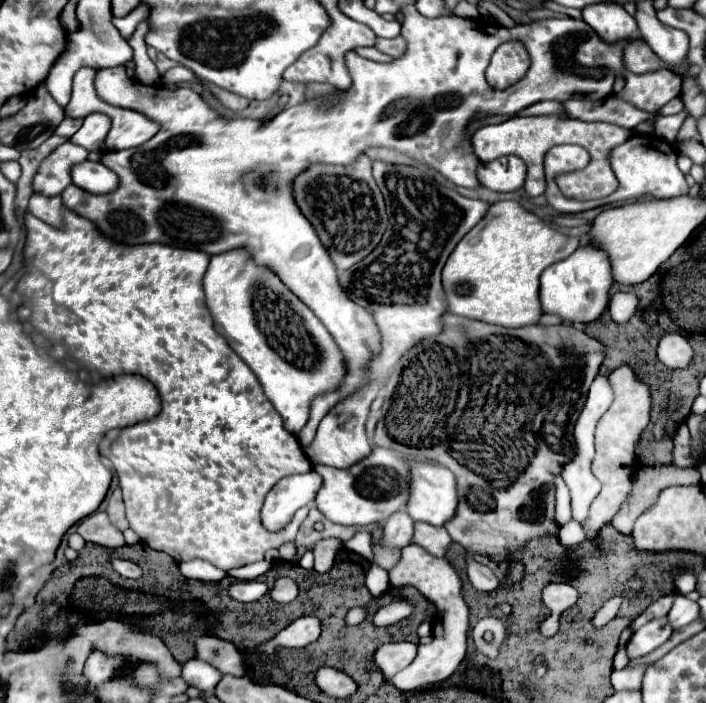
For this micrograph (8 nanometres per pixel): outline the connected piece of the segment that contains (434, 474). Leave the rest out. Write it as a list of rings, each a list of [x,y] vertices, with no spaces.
[[[413,464],[407,512],[415,522],[445,526],[457,512],[455,476],[437,464]]]

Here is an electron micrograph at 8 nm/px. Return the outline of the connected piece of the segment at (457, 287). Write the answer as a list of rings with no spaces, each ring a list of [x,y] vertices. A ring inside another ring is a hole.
[[[497,202],[491,206],[487,216],[477,226],[473,226],[471,232],[463,236],[463,240],[457,244],[457,248],[453,250],[453,254],[449,256],[443,268],[443,290],[447,296],[449,312],[507,328],[521,328],[527,324],[535,324],[543,316],[539,302],[541,272],[549,264],[555,264],[557,260],[563,260],[565,256],[573,254],[577,248],[579,248],[579,238],[563,236],[561,232],[553,230],[543,220],[539,220],[533,212],[525,210],[521,204]]]

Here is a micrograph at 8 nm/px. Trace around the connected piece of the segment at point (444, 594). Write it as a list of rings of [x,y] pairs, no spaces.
[[[409,546],[401,552],[401,560],[389,570],[389,584],[391,588],[403,588],[403,586],[413,586],[419,590],[419,594],[423,598],[427,598],[431,604],[435,604],[437,608],[437,616],[435,616],[435,626],[433,626],[433,642],[427,646],[417,645],[401,641],[390,642],[380,646],[374,654],[374,662],[381,664],[381,656],[385,656],[385,650],[415,650],[415,660],[401,672],[395,671],[403,668],[395,668],[395,670],[381,670],[384,677],[389,679],[389,684],[393,686],[431,686],[437,682],[447,680],[451,674],[457,672],[457,668],[461,666],[467,652],[467,604],[463,598],[463,582],[457,574],[457,570],[447,562],[447,558],[437,558],[433,554],[429,554],[425,548],[421,546]]]

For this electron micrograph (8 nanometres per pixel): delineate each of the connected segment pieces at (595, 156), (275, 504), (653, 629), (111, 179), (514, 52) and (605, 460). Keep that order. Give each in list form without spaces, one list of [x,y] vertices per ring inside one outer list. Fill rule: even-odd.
[[[525,116],[525,118],[511,118],[503,124],[495,124],[495,126],[483,126],[479,128],[471,142],[473,142],[473,150],[475,156],[481,162],[491,162],[495,158],[507,156],[507,154],[515,154],[521,156],[527,164],[527,180],[525,180],[525,192],[530,197],[541,196],[545,192],[545,172],[543,172],[543,160],[545,154],[557,146],[557,144],[579,144],[583,146],[589,154],[591,154],[591,164],[593,170],[603,172],[603,182],[605,182],[605,196],[609,196],[611,192],[617,190],[617,178],[613,176],[613,170],[609,168],[609,160],[607,154],[611,148],[615,148],[617,144],[623,144],[627,138],[631,136],[629,130],[617,128],[615,124],[607,124],[607,122],[583,122],[583,120],[573,120],[573,118],[565,118],[565,116]]]
[[[293,474],[275,484],[265,496],[265,504],[261,508],[261,524],[269,532],[283,530],[293,514],[307,504],[313,504],[319,484],[319,474]]]
[[[659,618],[659,620],[651,620],[649,624],[645,624],[643,628],[639,628],[631,640],[627,642],[627,656],[629,658],[639,658],[645,656],[649,652],[653,652],[655,648],[659,648],[663,642],[669,640],[669,636],[673,634],[667,618]]]
[[[85,160],[71,168],[71,180],[75,186],[91,192],[91,194],[105,194],[111,188],[117,188],[117,176],[109,172],[101,162]]]
[[[519,40],[503,42],[491,58],[491,64],[487,68],[487,82],[499,90],[509,88],[513,82],[525,76],[529,64],[531,64],[529,52]]]
[[[619,366],[609,374],[609,380],[613,384],[615,400],[613,406],[605,412],[605,416],[599,420],[595,430],[595,458],[591,464],[591,470],[595,478],[603,484],[603,490],[591,504],[589,517],[585,526],[600,530],[603,524],[609,524],[611,518],[619,512],[621,504],[627,500],[627,496],[633,490],[633,474],[637,466],[635,458],[635,444],[641,438],[641,432],[649,424],[649,412],[651,412],[651,390],[645,382],[641,382],[631,366]]]

